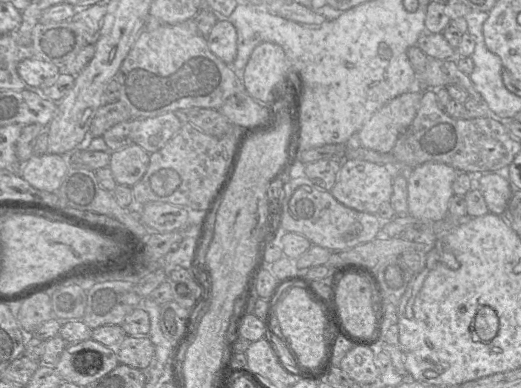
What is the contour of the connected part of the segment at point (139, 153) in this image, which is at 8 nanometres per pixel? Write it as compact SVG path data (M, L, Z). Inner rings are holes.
M129 145L110 153L109 168L117 185L132 187L145 174L149 155L138 145Z

